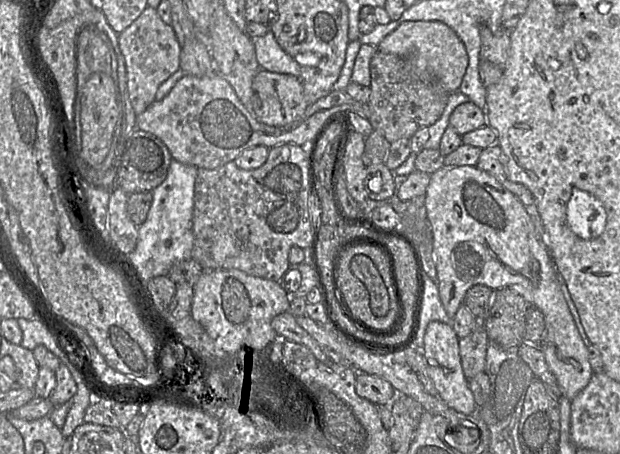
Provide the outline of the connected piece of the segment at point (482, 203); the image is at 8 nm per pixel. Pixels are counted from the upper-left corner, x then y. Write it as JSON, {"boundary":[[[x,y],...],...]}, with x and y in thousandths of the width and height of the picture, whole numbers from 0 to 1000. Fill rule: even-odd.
{"boundary":[[[715,366],[708,374],[694,383],[694,401],[685,425],[685,458],[690,476],[690,485],[697,500],[698,515],[698,566],[705,595],[705,632],[708,639],[708,652],[716,681],[726,705],[732,700],[740,676],[747,670],[752,643],[769,626],[782,628],[795,639],[821,632],[834,641],[842,650],[858,674],[868,678],[879,703],[877,725],[877,753],[873,762],[879,782],[879,793],[898,837],[898,846],[903,852],[910,874],[923,881],[931,868],[934,868],[952,841],[956,828],[956,817],[948,791],[948,769],[942,758],[923,692],[916,678],[915,665],[905,639],[905,615],[894,586],[887,555],[879,537],[879,529],[865,511],[863,498],[850,469],[845,452],[819,416],[806,405],[795,388],[789,385],[779,374],[771,372],[768,366],[740,366],[740,368],[718,368]]]}

